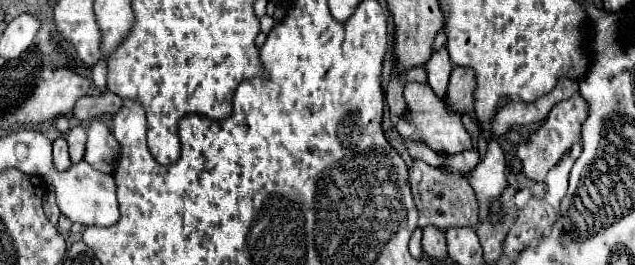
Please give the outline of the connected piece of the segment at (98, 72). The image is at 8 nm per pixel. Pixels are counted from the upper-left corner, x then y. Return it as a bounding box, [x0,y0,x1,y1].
[92,62,106,92]

